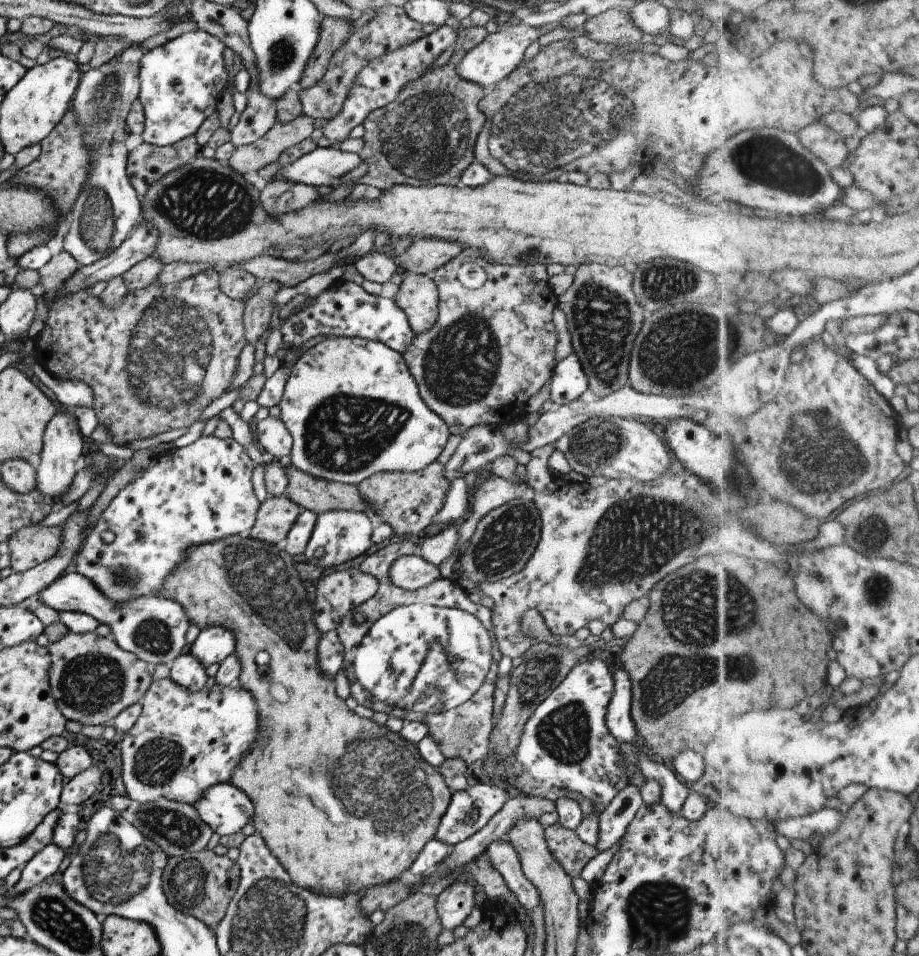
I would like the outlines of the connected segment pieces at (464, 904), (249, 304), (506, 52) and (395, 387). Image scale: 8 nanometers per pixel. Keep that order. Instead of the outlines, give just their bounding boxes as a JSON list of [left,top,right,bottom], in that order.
[[436,881,475,930],[243,281,282,343],[457,23,550,91],[279,337,451,485]]

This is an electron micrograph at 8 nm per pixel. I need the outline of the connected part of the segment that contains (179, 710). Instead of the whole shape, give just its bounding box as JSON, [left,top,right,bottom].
[118,677,259,804]

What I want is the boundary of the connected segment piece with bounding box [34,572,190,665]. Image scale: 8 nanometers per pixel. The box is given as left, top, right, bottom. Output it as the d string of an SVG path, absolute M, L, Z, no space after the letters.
M76 572L56 579L34 600L41 600L58 612L83 612L93 616L99 624L106 624L110 628L120 648L134 653L139 659L150 664L172 662L187 643L186 632L190 622L184 607L175 600L160 595L139 596L117 603L107 597L89 578Z

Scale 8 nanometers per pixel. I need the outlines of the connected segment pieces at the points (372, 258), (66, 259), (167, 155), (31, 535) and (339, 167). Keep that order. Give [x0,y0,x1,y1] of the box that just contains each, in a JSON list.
[[355,251,402,284],[38,250,82,294],[128,135,200,196],[3,524,62,573],[273,145,362,187]]

